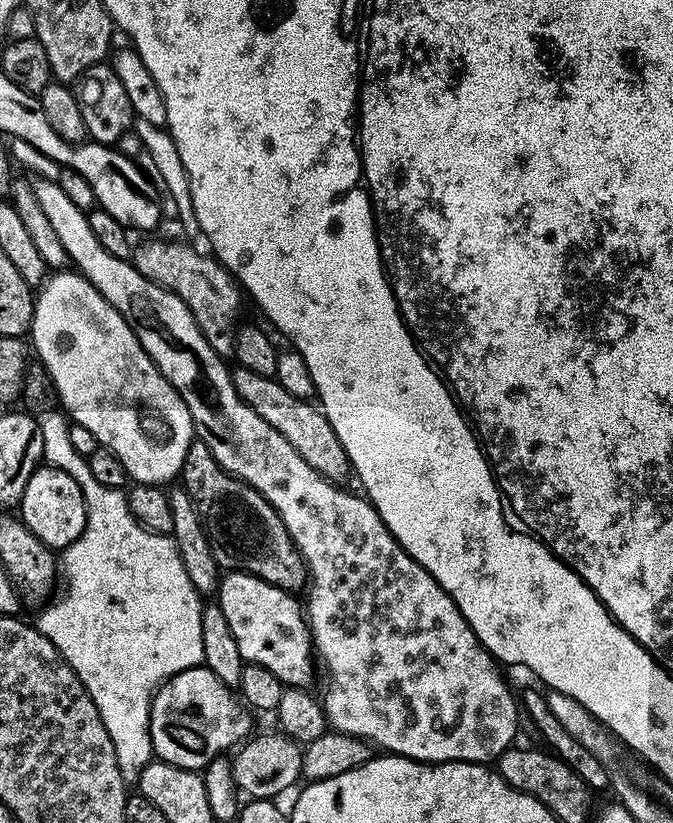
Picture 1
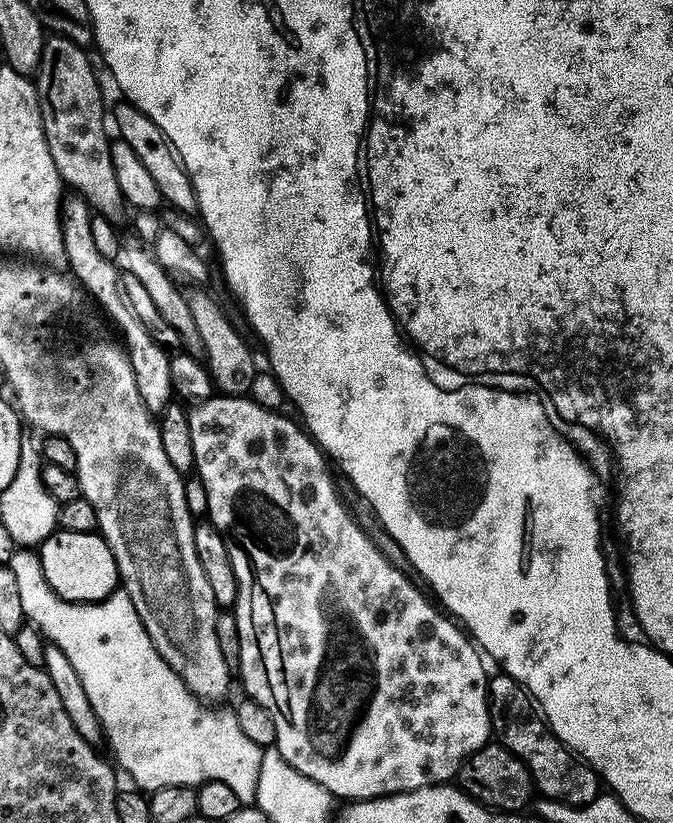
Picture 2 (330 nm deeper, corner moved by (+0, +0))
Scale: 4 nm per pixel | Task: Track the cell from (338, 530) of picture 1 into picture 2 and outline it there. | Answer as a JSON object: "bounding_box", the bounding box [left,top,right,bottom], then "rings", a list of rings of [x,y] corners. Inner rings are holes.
{"bounding_box":[187,394,492,802],"rings":[[[216,394],[213,400],[203,400],[196,402],[201,404],[187,409],[188,429],[196,459],[194,472],[206,486],[207,519],[222,534],[230,554],[230,566],[234,566],[234,578],[238,586],[234,611],[240,639],[238,675],[248,691],[245,692],[247,699],[264,708],[273,720],[276,751],[282,754],[285,762],[294,766],[294,770],[321,784],[333,797],[340,799],[341,796],[344,802],[373,800],[379,796],[413,792],[432,784],[451,781],[459,773],[464,760],[489,743],[492,736],[492,723],[488,717],[490,672],[484,669],[486,660],[479,647],[469,639],[465,629],[455,619],[445,615],[427,595],[424,597],[416,589],[417,581],[411,575],[408,577],[403,567],[392,563],[380,552],[371,535],[368,537],[360,529],[359,522],[340,501],[332,485],[331,474],[324,469],[325,453],[297,421],[296,425],[294,421],[279,416],[279,411],[269,410],[251,398]]]}

